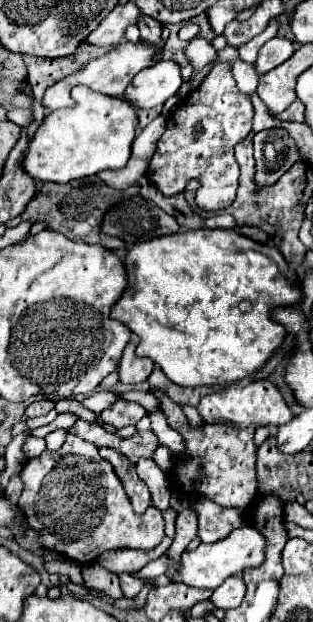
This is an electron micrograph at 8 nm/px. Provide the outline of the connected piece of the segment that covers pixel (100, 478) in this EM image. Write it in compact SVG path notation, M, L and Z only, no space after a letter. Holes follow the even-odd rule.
M68 434L60 450L46 450L38 458L28 460L20 472L24 488L18 506L28 526L40 534L42 546L62 552L78 564L94 562L104 550L154 550L164 538L162 512L150 506L144 514L136 514L114 468L102 458L84 460L80 456L100 454L94 444ZM68 456L74 456L74 464L64 462Z

